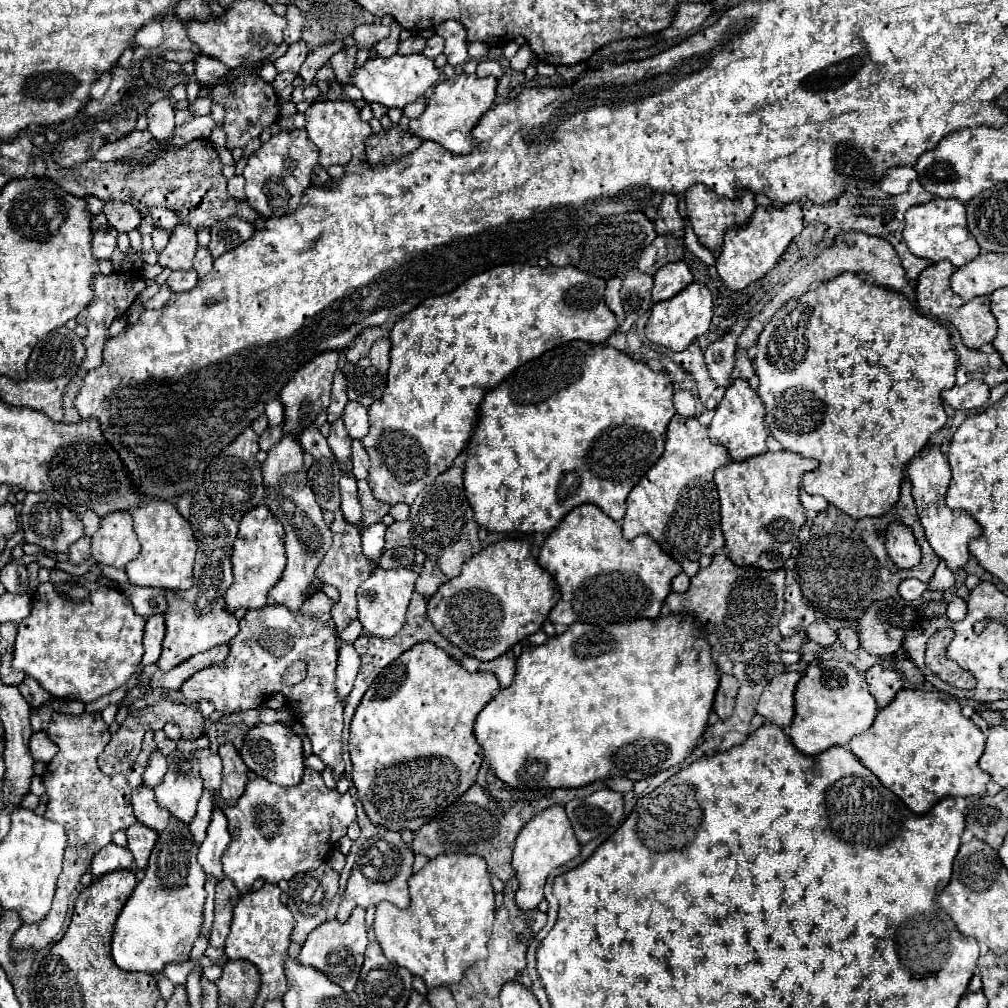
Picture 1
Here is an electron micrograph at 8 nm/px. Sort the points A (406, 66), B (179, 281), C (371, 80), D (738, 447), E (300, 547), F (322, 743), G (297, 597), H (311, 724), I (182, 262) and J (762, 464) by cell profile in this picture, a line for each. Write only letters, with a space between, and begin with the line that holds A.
A C
B
D
E G
F H
I
J

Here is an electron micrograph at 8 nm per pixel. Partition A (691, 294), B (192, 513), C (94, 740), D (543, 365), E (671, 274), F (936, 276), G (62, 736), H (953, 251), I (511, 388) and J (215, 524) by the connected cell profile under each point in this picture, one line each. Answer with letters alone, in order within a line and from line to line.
A
B J
C G
D I
E
F
H

